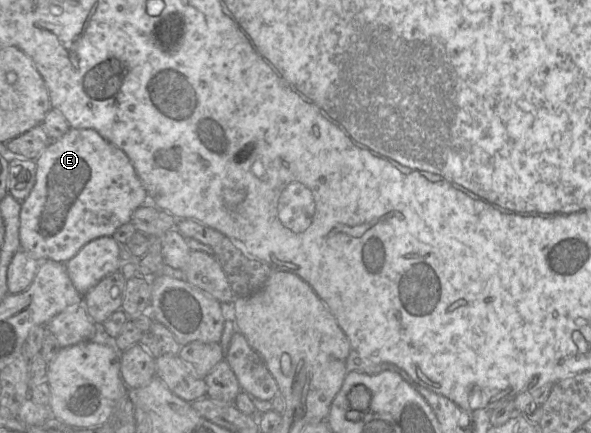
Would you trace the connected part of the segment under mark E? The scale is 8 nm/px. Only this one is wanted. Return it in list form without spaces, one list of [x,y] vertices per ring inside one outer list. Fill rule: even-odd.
[[[70,128],[60,139],[51,141],[45,150],[35,160],[35,163],[35,184],[28,197],[23,202],[21,202],[19,238],[20,249],[23,250],[29,257],[37,261],[50,259],[61,263],[67,262],[73,258],[85,244],[89,243],[90,241],[104,236],[112,236],[121,225],[131,221],[131,216],[138,207],[148,202],[146,188],[130,158],[124,151],[107,141],[93,129]]]

